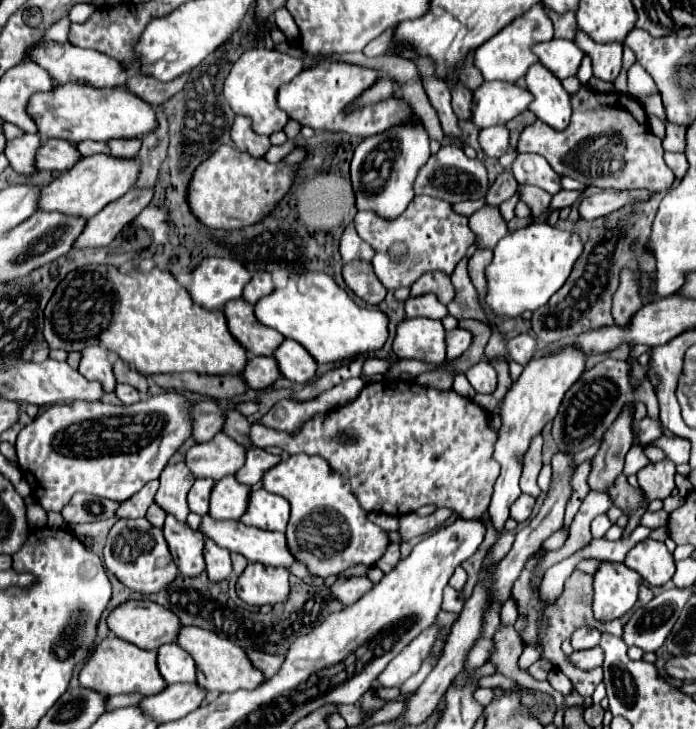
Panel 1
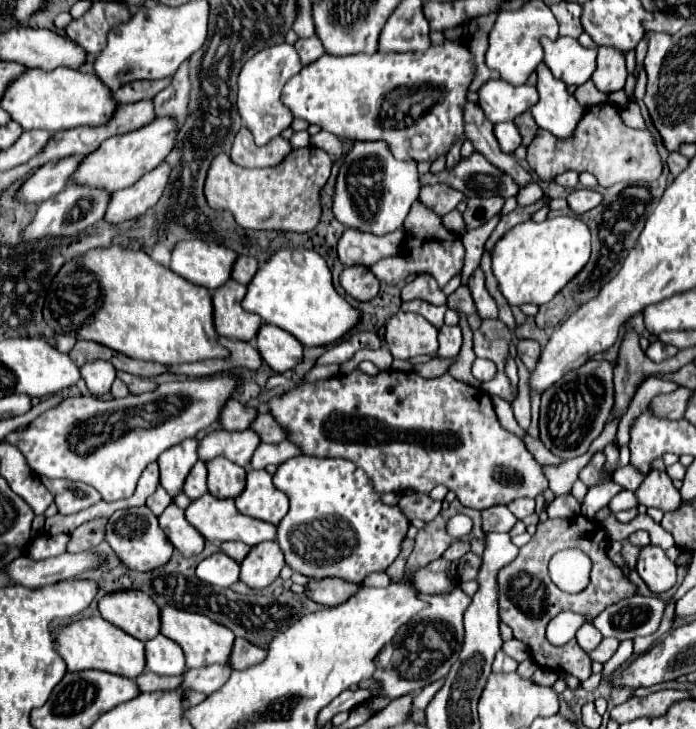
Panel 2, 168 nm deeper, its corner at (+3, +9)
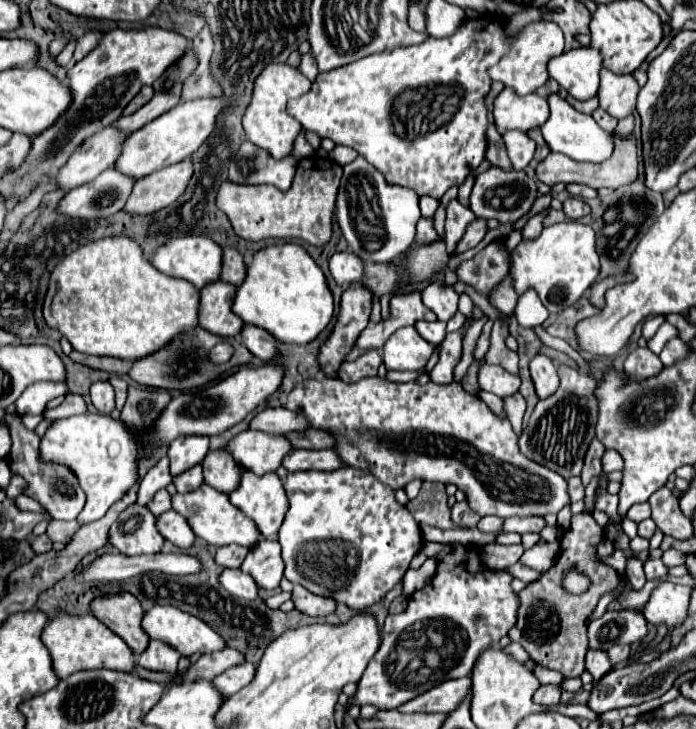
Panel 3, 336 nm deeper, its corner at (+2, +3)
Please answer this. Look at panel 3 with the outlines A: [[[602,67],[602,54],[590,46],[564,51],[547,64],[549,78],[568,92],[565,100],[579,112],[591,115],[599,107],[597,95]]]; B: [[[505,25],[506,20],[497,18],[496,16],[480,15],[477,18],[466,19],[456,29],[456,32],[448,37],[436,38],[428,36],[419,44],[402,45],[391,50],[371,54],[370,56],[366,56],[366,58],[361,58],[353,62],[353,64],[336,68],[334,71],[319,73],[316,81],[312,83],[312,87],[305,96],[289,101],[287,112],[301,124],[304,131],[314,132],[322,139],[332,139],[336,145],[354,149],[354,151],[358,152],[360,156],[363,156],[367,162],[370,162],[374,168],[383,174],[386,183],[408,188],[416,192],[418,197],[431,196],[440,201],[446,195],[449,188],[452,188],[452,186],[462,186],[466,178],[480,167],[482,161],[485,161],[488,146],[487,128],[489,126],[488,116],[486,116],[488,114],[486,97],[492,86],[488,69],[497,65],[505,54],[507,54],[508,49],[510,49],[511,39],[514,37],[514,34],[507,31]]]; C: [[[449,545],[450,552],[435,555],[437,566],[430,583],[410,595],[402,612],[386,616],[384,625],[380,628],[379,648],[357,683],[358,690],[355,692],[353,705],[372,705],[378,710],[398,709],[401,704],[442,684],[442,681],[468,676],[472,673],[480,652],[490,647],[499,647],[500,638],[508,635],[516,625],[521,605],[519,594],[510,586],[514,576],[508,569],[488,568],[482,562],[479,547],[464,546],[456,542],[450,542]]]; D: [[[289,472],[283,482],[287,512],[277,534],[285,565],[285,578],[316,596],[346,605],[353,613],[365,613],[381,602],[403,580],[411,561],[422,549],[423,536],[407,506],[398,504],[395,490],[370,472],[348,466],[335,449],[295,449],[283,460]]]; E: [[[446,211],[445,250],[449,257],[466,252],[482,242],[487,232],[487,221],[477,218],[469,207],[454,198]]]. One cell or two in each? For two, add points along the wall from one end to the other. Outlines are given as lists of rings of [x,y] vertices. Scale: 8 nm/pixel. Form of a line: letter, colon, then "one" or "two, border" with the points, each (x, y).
A: two, border (568, 95), (579, 100), (596, 97)
B: one
C: one
D: two, border (347, 466), (332, 471), (305, 470), (289, 473)
E: two, border (477, 218), (465, 228), (465, 232), (458, 240), (455, 247), (457, 253)

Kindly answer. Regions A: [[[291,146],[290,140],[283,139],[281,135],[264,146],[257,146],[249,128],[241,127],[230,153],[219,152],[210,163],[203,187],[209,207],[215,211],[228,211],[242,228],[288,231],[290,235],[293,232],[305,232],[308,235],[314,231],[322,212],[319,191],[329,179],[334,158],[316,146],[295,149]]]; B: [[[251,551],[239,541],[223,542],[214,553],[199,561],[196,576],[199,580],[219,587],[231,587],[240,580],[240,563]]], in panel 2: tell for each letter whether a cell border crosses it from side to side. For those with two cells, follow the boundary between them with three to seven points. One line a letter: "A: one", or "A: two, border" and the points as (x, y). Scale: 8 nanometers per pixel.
A: two, border (291, 148), (274, 165), (250, 168), (237, 164), (229, 156), (230, 153)
B: two, border (218, 548), (229, 555), (239, 563)

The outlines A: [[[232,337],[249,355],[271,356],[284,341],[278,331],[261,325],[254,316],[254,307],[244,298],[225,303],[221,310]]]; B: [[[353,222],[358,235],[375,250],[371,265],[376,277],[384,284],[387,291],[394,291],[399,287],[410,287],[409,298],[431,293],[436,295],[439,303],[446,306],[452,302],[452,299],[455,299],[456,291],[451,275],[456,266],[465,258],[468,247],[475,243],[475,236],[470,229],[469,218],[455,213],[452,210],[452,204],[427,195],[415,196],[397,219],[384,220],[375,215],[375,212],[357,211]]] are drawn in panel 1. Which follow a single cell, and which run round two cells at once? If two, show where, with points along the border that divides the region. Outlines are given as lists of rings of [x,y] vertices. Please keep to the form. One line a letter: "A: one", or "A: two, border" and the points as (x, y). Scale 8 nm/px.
A: one
B: two, border (450, 276), (440, 270), (428, 271), (422, 274), (411, 287)

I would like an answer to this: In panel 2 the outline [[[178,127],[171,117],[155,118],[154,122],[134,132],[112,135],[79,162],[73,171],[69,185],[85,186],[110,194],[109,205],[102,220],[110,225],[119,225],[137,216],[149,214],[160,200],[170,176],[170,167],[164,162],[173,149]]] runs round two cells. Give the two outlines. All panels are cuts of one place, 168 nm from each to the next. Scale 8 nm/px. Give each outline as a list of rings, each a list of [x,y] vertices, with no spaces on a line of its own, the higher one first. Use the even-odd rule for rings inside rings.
[[[156,117],[154,122],[134,132],[127,132],[122,136],[113,134],[112,137],[107,137],[97,150],[81,159],[70,177],[69,185],[99,189],[110,195],[117,190],[133,186],[144,174],[148,174],[159,163],[164,162],[173,149],[177,133],[175,119]]]
[[[161,162],[133,186],[113,192],[102,220],[110,225],[119,225],[132,219],[137,221],[141,214],[147,216],[165,191],[169,176],[170,167]]]

